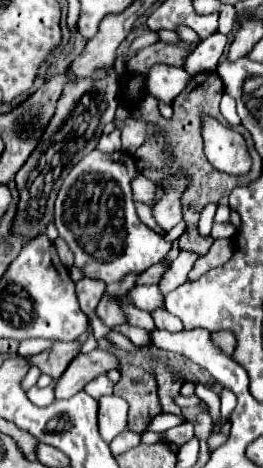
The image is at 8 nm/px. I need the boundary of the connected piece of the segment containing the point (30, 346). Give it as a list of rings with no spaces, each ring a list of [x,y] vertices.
[[[26,339],[26,341],[22,341],[20,343],[20,349],[18,349],[18,353],[22,355],[22,357],[32,357],[32,355],[36,355],[38,353],[42,353],[46,347],[50,347],[54,341],[48,341],[48,339]]]

